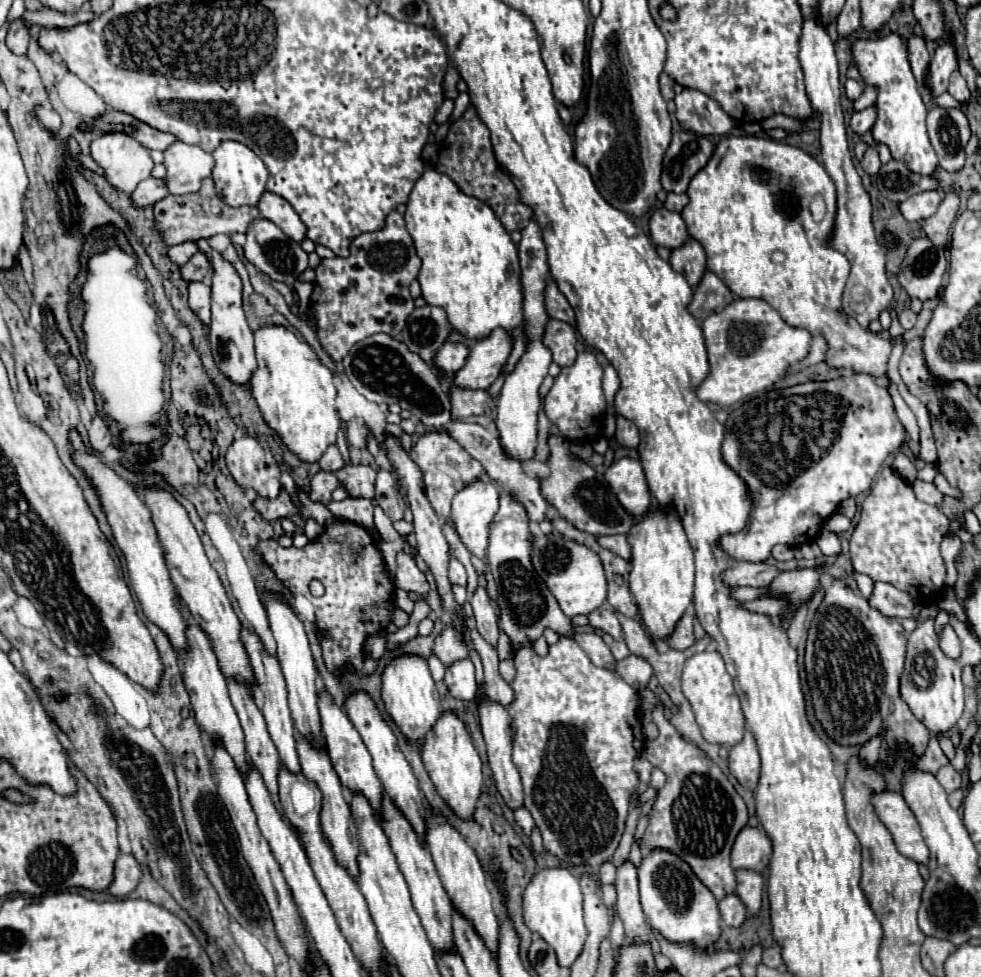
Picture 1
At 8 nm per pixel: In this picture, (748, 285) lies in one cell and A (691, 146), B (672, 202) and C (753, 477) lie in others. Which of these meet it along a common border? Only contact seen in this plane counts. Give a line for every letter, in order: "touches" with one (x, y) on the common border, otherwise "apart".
A: touches (700, 169)
B: touches (687, 203)
C: touches (860, 371)

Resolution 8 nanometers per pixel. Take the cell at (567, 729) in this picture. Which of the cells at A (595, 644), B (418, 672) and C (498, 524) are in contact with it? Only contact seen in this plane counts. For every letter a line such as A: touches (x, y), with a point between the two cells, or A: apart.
A: touches (589, 657)
B: apart
C: touches (523, 647)

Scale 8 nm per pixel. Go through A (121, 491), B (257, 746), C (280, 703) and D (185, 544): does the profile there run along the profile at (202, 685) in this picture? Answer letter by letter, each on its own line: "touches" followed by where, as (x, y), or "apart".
A: touches (186, 639)
B: touches (239, 722)
C: apart
D: touches (211, 648)

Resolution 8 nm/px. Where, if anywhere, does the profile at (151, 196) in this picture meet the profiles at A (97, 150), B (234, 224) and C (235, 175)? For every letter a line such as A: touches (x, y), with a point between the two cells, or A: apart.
A: touches (138, 184)
B: touches (160, 199)
C: apart

